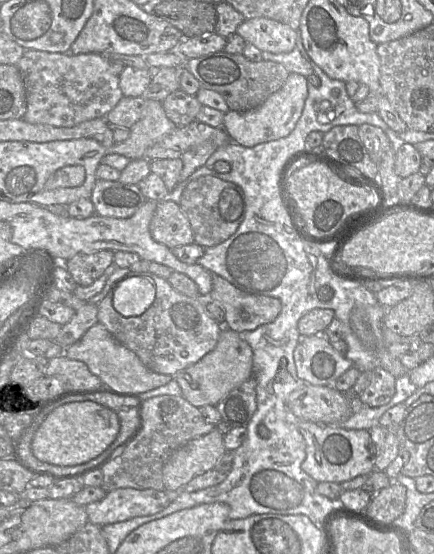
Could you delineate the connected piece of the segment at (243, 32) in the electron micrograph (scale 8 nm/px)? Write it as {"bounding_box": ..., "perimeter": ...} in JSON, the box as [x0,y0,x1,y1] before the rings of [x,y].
{"bounding_box":[236,17,298,53],"perimeter":[[[257,17],[245,19],[236,31],[246,43],[262,52],[288,53],[296,48],[298,31],[279,21]]]}

